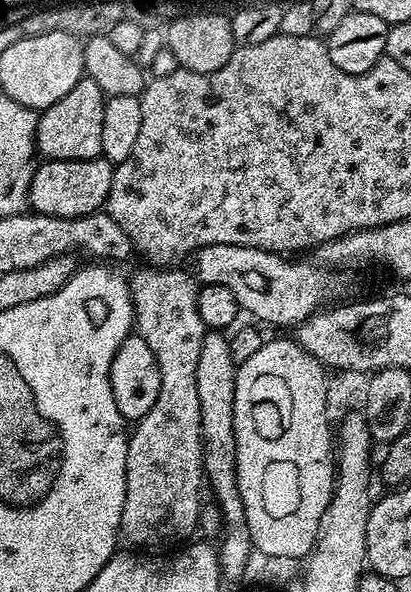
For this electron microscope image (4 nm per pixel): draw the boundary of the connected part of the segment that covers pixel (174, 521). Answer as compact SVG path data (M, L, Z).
M141 267L134 273L133 279L128 280L129 294L133 296L133 314L135 316L136 334L151 345L151 353L155 353L155 361L159 365L159 397L151 409L139 420L136 420L134 429L129 435L129 448L127 449L127 473L125 474L125 500L123 501L123 517L121 518L121 535L129 538L137 549L161 549L164 543L177 543L180 539L188 540L189 534L198 530L198 519L203 504L201 487L203 491L203 480L205 477L205 466L203 465L203 453L205 447L201 443L201 414L199 413L199 392L195 386L195 369L199 369L199 349L203 345L203 337L207 333L205 322L197 312L197 293L199 284L188 270L176 271L173 267Z

